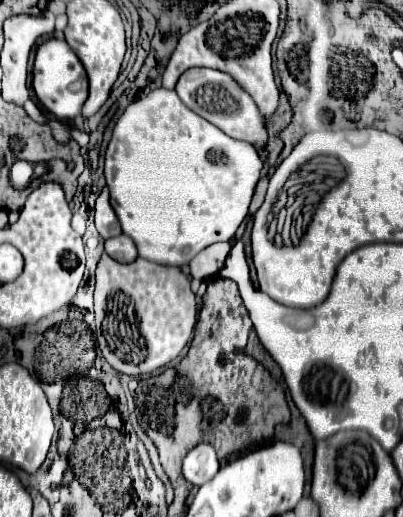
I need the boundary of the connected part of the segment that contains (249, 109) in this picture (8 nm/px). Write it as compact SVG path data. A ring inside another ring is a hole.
M187 69L175 87L179 99L197 115L207 119L209 123L217 125L223 133L235 139L243 139L251 145L265 145L267 143L267 131L263 125L263 119L259 115L257 105L253 99L223 71L215 69Z

